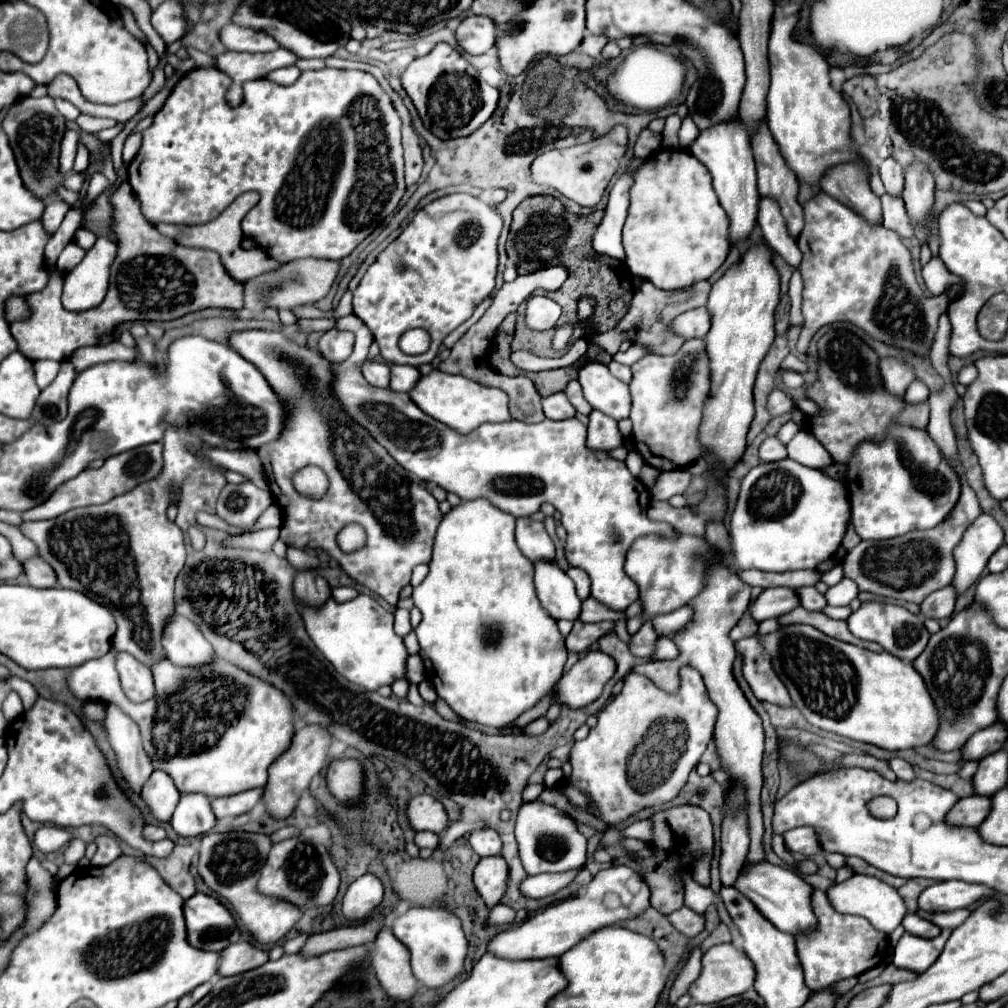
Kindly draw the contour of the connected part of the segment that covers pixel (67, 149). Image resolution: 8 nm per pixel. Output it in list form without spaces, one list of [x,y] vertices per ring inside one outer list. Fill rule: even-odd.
[[[76,130],[66,131],[62,146],[60,146],[60,172],[62,174],[68,174],[72,170],[76,150],[78,150],[78,142],[80,142],[80,134]]]

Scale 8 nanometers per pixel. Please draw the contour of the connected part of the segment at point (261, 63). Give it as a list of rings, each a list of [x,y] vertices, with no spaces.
[[[278,48],[268,54],[250,52],[224,52],[217,56],[218,68],[232,78],[232,85],[225,94],[231,107],[238,106],[243,100],[242,82],[264,78],[268,72],[282,66],[296,64],[298,56],[286,48]]]

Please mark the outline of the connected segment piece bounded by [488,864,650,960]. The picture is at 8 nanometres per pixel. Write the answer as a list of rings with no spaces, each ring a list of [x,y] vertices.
[[[616,864],[606,870],[600,870],[588,884],[588,888],[580,892],[580,896],[548,906],[546,910],[534,914],[520,926],[510,926],[508,930],[500,932],[488,944],[488,952],[496,952],[496,956],[506,956],[512,960],[562,956],[566,950],[576,946],[592,932],[632,920],[640,916],[646,908],[650,908],[650,888],[644,878],[632,868]]]

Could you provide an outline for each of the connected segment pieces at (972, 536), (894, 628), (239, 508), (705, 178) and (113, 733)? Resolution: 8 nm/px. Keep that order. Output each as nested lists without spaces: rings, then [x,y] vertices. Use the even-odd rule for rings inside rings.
[[[980,514],[978,520],[968,526],[954,548],[956,574],[952,578],[952,586],[956,596],[962,596],[972,584],[976,584],[988,564],[988,558],[1002,546],[1002,542],[1004,532],[990,514]]]
[[[864,602],[858,612],[852,612],[852,616],[848,618],[848,628],[856,638],[878,642],[886,652],[890,652],[892,656],[904,662],[916,660],[926,648],[930,638],[924,626],[924,620],[920,620],[920,616],[908,612],[902,606],[890,606],[890,604],[878,604],[878,602]]]
[[[252,482],[226,484],[218,496],[216,514],[234,526],[248,528],[270,504],[270,494],[256,488]]]
[[[662,148],[634,176],[630,212],[622,232],[626,266],[662,290],[686,288],[710,278],[726,260],[728,216],[712,188],[712,176],[690,152]]]
[[[100,704],[104,708],[104,726],[116,752],[118,766],[128,784],[132,786],[132,790],[140,792],[144,782],[152,774],[154,766],[142,746],[138,724],[128,714],[124,714],[116,704]]]

